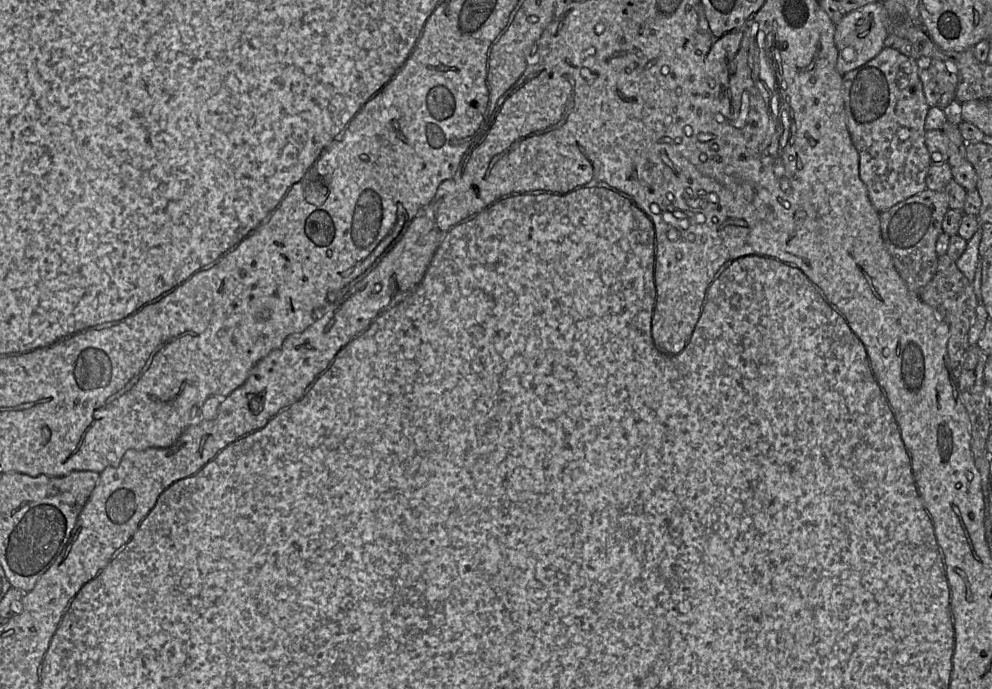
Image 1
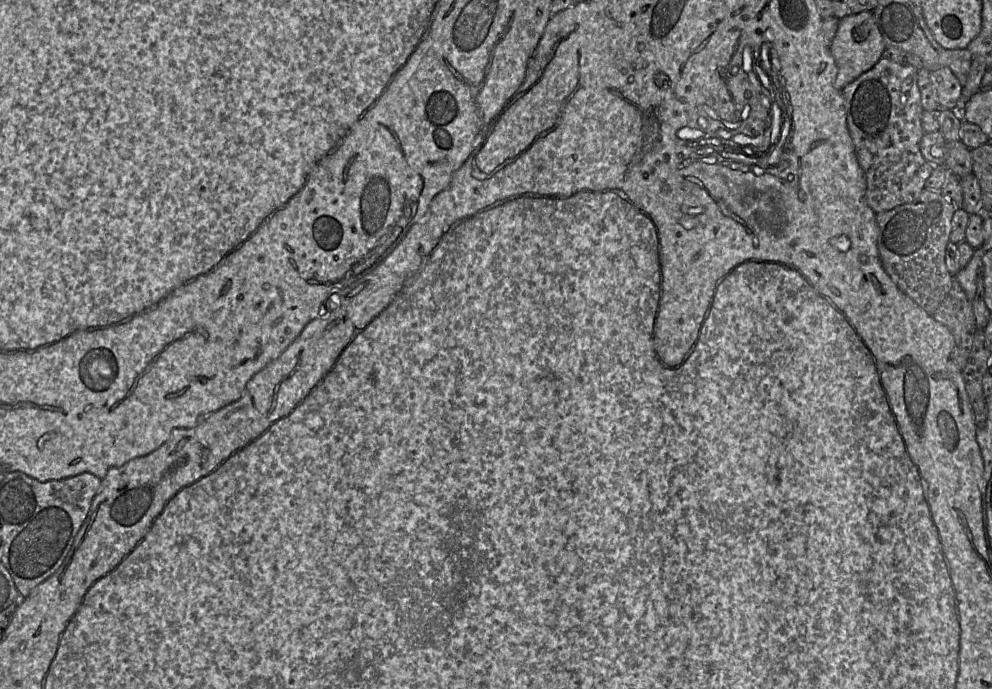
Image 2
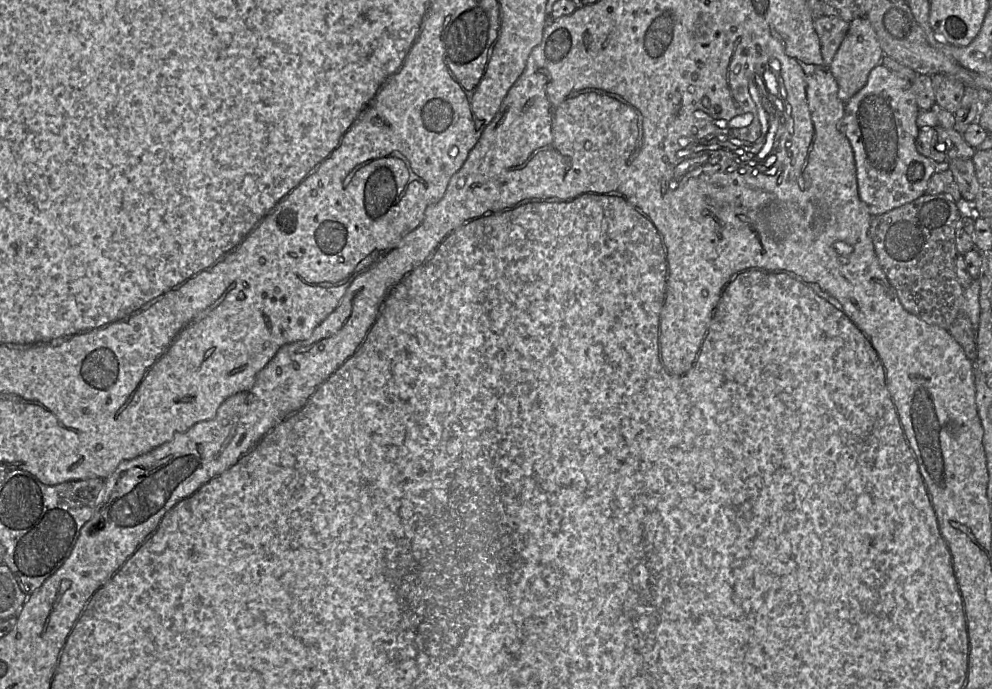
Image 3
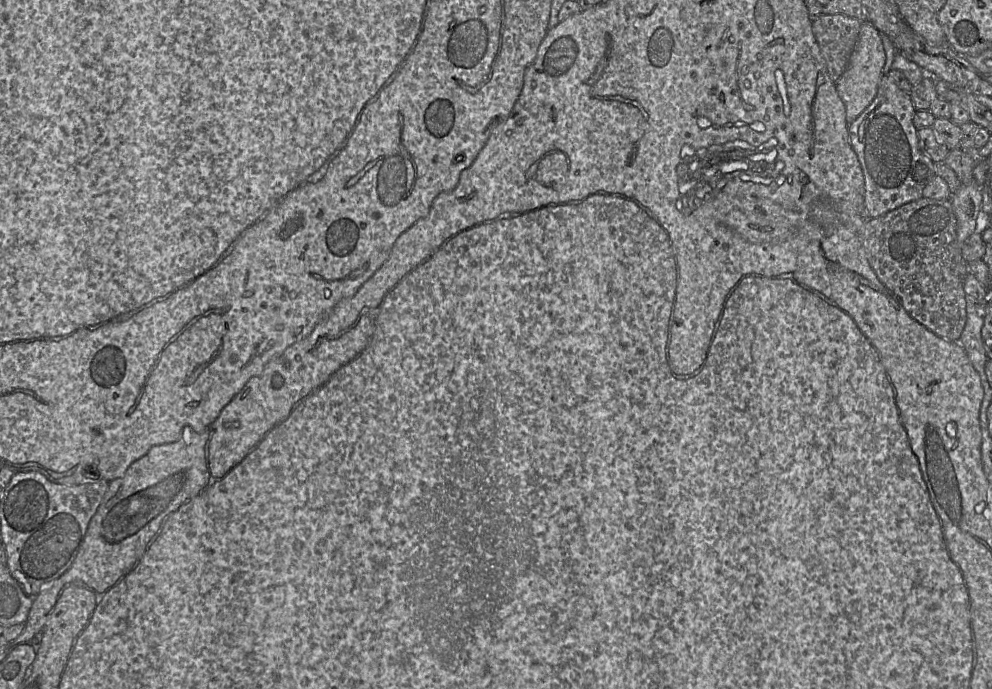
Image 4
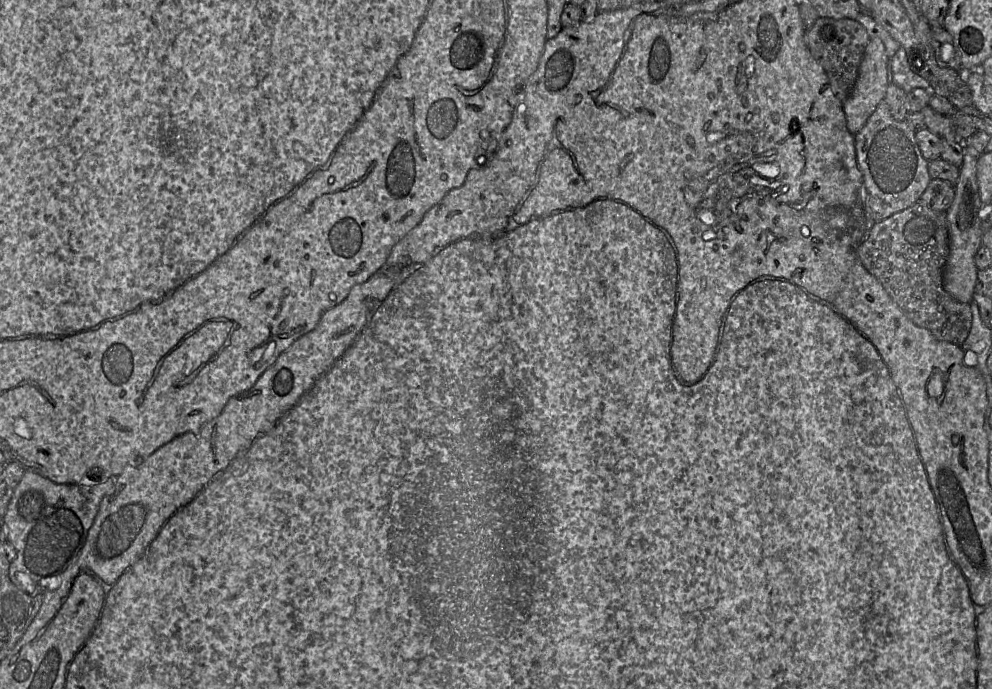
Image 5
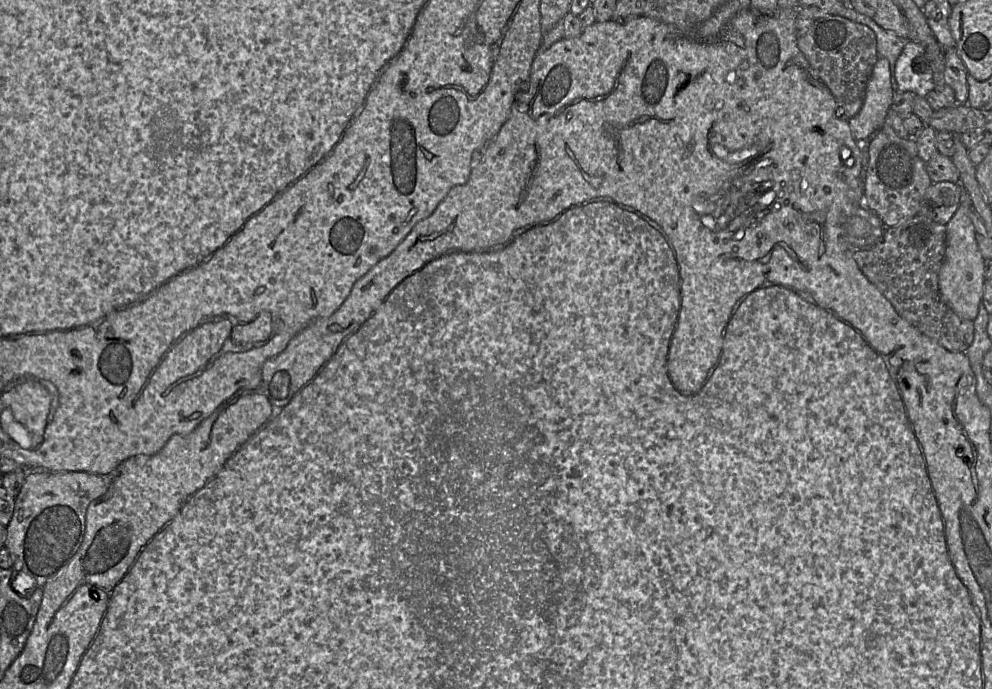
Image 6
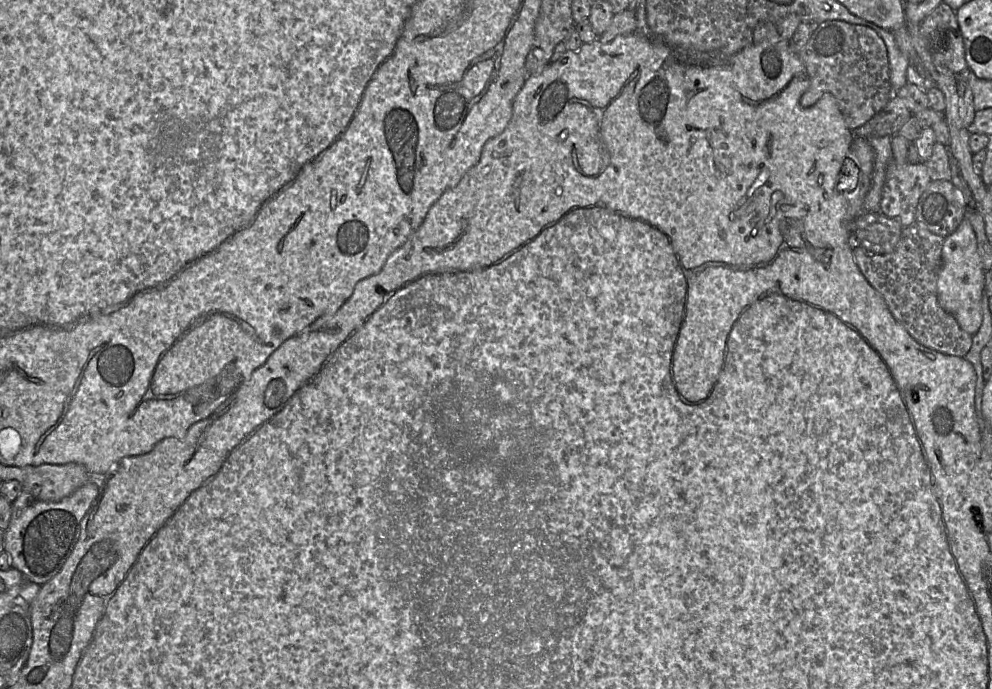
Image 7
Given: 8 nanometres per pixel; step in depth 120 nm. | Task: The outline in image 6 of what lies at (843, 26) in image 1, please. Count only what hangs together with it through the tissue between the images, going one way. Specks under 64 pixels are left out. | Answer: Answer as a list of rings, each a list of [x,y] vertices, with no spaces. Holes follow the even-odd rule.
[[[878,58],[867,83],[866,94],[860,111],[849,119],[853,138],[865,143],[884,125],[893,100],[889,62]]]

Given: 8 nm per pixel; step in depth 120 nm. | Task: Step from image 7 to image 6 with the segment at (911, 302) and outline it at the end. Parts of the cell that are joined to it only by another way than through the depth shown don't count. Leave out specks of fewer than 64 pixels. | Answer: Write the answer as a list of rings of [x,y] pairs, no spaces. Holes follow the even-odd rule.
[[[918,214],[886,228],[882,240],[868,249],[854,250],[858,268],[892,304],[896,312],[921,333],[950,352],[964,352],[971,345],[974,322],[958,316],[941,299],[938,275],[946,249],[946,225]]]

